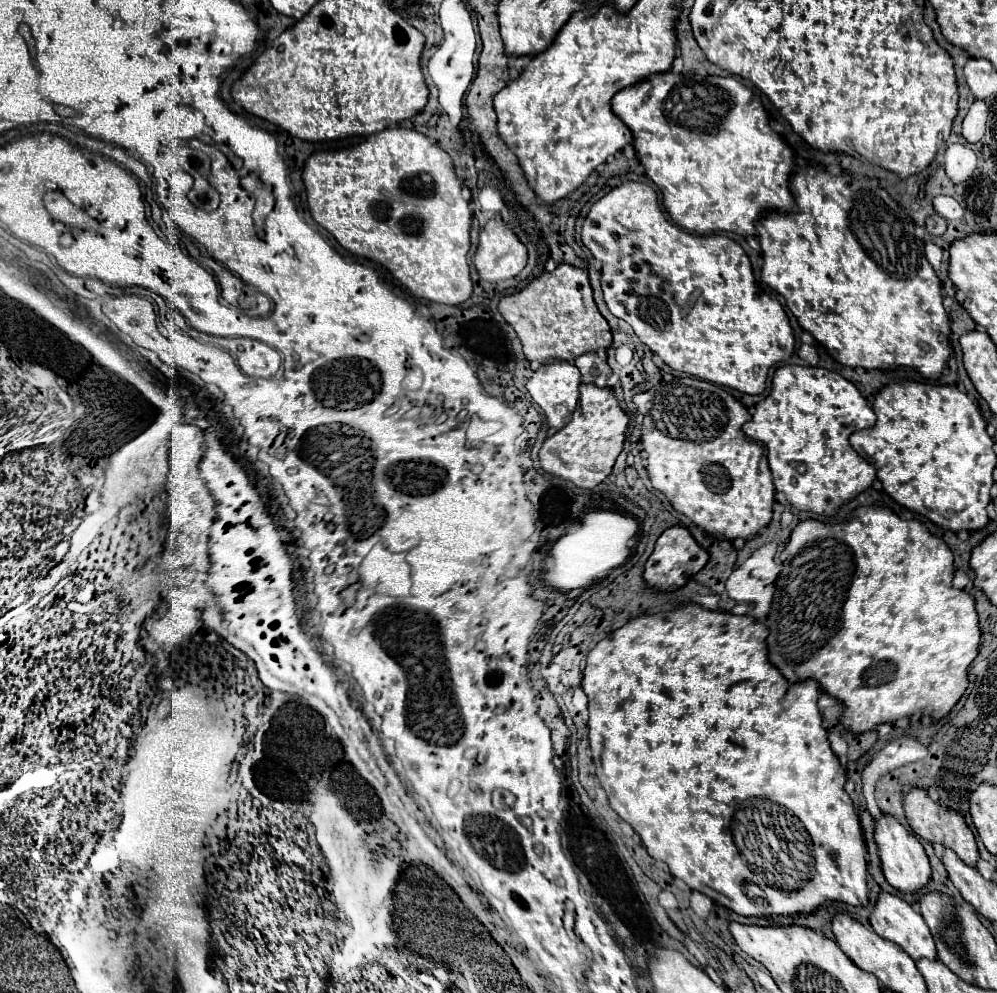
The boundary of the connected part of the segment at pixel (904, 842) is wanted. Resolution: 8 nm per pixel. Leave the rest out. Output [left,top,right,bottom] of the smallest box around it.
[875,815,931,893]

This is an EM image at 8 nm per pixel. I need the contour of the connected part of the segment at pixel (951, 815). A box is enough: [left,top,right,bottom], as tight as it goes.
[905,787,979,867]

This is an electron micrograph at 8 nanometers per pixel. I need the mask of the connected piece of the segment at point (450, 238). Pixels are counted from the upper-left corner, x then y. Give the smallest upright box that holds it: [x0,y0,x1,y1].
[303,127,473,305]

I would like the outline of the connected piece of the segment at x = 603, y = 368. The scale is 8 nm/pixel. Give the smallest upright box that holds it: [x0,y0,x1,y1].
[575,353,611,387]

